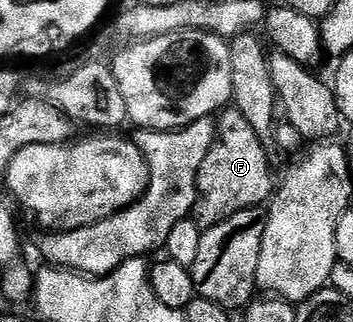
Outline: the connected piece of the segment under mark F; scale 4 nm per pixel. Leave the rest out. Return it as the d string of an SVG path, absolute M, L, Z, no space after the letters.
M233 108L223 109L216 125L218 139L208 156L204 156L198 173L196 221L202 228L220 224L236 216L236 212L265 207L276 190L276 178L270 171L272 164L264 152L264 144L260 144L260 136L256 136L242 113Z

